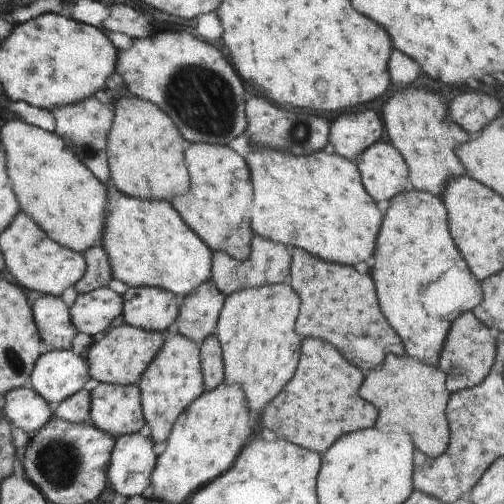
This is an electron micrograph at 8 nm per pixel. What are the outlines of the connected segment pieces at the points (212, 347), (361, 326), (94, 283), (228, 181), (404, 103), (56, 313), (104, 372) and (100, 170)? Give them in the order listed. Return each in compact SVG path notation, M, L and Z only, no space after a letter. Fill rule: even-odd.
M208 336L199 347L204 390L214 390L224 382L223 354L217 336Z
M290 248L292 274L287 283L301 300L296 332L302 338L322 338L338 348L338 352L366 374L371 368L380 366L386 354L406 355L402 340L379 307L378 296L370 274L360 274L350 266L328 264L320 257L306 254L300 248ZM366 342L372 342L366 344Z
M94 244L92 249L83 253L88 263L88 272L74 286L80 294L92 293L93 290L108 287L113 279L113 267L109 259L109 253L101 244Z
M198 142L186 150L184 160L188 166L190 190L188 194L174 196L169 203L210 250L220 250L239 261L246 260L250 256L254 232L250 228L250 220L246 218L246 210L252 202L252 182L244 158L228 145Z
M416 85L395 92L384 102L382 110L388 138L394 148L400 151L408 166L409 187L439 197L450 178L466 175L466 168L456 158L454 148L471 138L468 132L450 118L446 113L448 110L449 102L444 96L432 90L424 90L422 86L416 88Z
M43 295L34 301L32 316L40 338L45 339L49 350L70 348L70 342L77 336L70 315L62 297Z
M126 323L116 326L114 330L110 330L110 334L91 344L86 354L89 376L101 383L122 386L136 385L150 362L160 352L164 340L166 340L166 335L160 332L140 329Z
M95 96L84 98L73 105L58 106L56 109L52 109L51 113L55 118L55 133L65 140L74 154L77 154L82 162L86 162L86 166L103 183L111 181L112 171L109 168L108 140L109 133L112 132L113 128L114 114L108 108L104 108Z

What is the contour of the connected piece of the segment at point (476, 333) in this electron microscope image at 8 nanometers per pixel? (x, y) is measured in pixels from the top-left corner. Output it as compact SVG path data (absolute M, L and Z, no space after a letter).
M466 311L452 322L437 367L447 376L446 388L454 393L482 384L490 368L493 368L494 356L496 356L495 331L482 324L472 311Z

